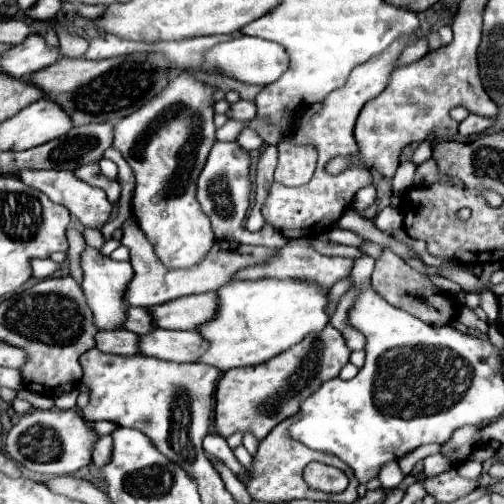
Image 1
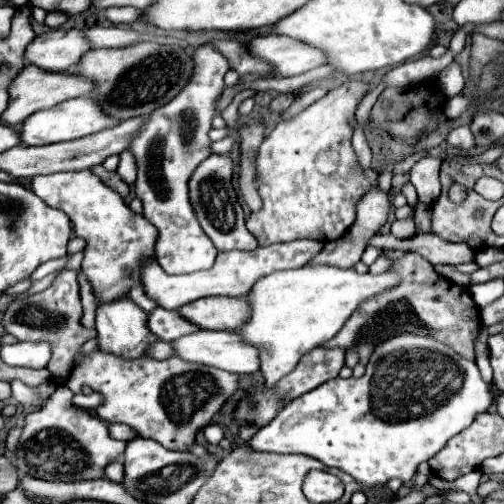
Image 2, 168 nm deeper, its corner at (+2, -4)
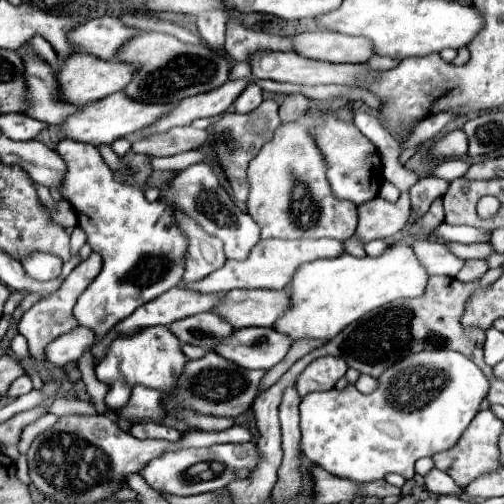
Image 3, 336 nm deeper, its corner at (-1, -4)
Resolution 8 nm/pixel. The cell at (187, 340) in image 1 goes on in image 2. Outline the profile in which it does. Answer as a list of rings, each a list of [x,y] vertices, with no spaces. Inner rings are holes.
[[[198,331],[198,333],[190,333],[188,337],[180,337],[180,341],[170,341],[170,343],[172,343],[174,355],[180,357],[182,361],[202,363],[202,365],[210,365],[238,375],[252,375],[260,367],[258,351],[252,345],[240,341],[240,337],[234,331]]]

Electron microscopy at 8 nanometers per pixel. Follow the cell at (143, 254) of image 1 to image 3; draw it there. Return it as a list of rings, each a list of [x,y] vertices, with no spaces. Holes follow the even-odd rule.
[[[263,239],[253,247],[247,259],[227,261],[221,269],[211,273],[207,279],[197,283],[187,283],[187,287],[199,293],[217,293],[217,291],[231,291],[231,289],[285,289],[291,283],[291,277],[295,275],[299,265],[323,257],[339,257],[341,253],[345,253],[343,243],[335,239],[311,239],[311,241]]]

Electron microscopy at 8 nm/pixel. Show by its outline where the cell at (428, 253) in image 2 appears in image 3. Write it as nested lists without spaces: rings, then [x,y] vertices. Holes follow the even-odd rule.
[[[447,243],[451,251],[461,257],[461,259],[487,259],[489,255],[495,253],[491,243],[473,243],[473,245],[463,245],[463,243]]]

